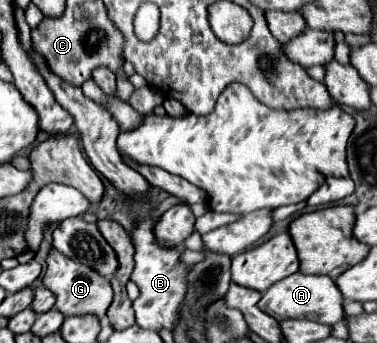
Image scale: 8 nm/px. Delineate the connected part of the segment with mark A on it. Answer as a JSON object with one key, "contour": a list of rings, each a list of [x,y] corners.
{"contour":[[[294,273],[272,287],[268,287],[262,293],[262,299],[258,301],[258,307],[276,317],[276,319],[304,319],[308,317],[310,321],[324,323],[324,325],[334,325],[344,319],[344,309],[342,309],[344,297],[338,291],[336,283],[328,275],[306,275],[306,273]]]}

